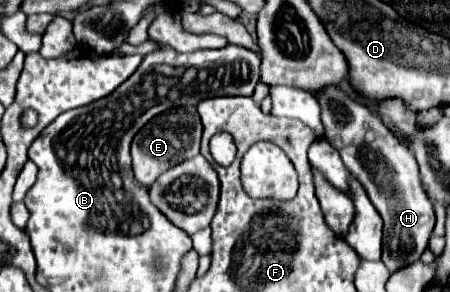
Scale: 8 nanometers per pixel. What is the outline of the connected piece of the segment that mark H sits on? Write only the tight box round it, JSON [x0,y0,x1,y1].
[316,86,434,272]

